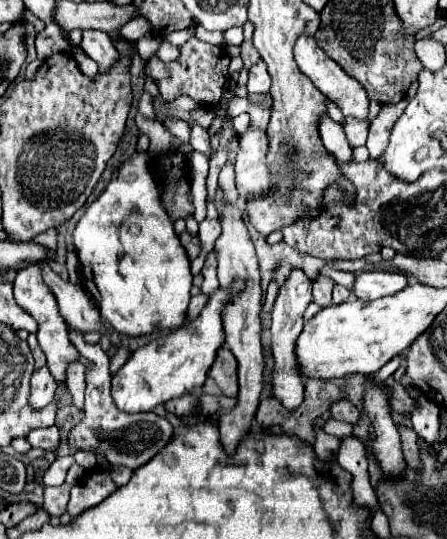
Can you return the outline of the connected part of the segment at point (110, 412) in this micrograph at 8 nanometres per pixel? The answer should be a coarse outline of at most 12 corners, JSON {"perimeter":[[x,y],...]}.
{"perimeter":[[70,328],[94,362],[84,418],[68,446],[110,466],[146,464],[174,432],[154,412],[120,412],[110,398],[110,358]]}

